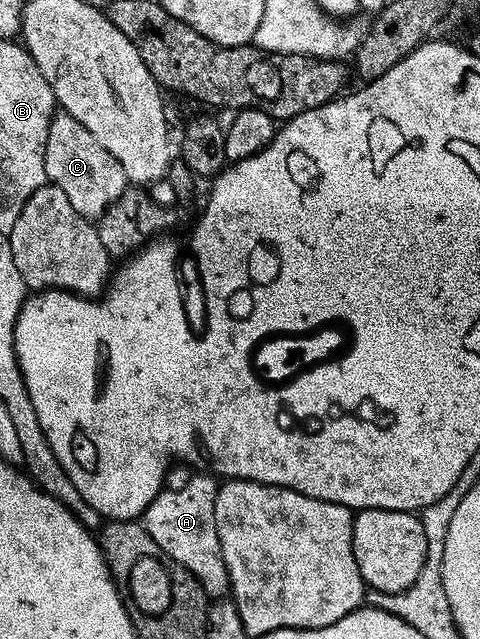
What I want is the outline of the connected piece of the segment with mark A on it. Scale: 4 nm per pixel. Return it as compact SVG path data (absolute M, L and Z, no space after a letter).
M196 474L200 475L173 491L161 491L143 511L142 520L144 519L144 527L148 530L147 538L156 543L171 562L182 564L202 585L205 595L224 597L229 594L230 584L218 541L218 529L214 525L214 501L218 483L211 474Z

